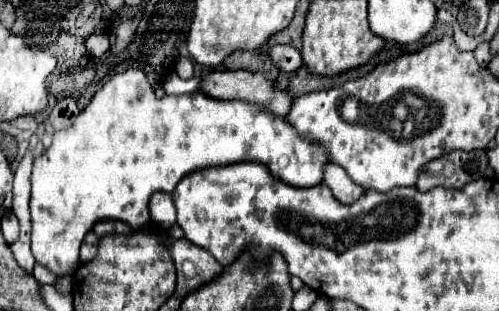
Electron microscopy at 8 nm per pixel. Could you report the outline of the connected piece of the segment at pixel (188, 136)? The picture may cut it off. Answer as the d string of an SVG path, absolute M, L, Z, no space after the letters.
M127 70L123 74L115 74L111 76L103 88L91 98L91 102L87 104L87 108L75 118L73 126L67 128L67 130L59 130L53 134L53 144L49 150L43 152L43 156L39 156L35 162L33 162L33 176L31 176L31 224L33 224L33 238L31 238L31 250L33 250L33 256L39 264L47 266L51 272L59 274L59 276L65 276L65 274L71 274L71 270L79 264L79 246L85 238L85 234L95 226L93 222L101 222L101 220L121 220L125 224L129 224L131 228L139 230L143 226L147 226L151 222L149 218L149 198L153 192L173 192L173 188L177 186L177 182L193 172L193 170L201 170L201 168L207 168L207 166L225 166L225 164L235 164L235 162L241 162L241 160L257 160L261 164L267 164L273 172L273 176L281 178L283 182L291 184L291 186L297 186L297 188L311 188L311 186L317 186L323 182L323 166L329 162L327 158L327 150L323 150L323 146L319 146L317 142L311 142L311 138L303 138L303 134L295 134L295 128L293 126L287 126L287 120L285 118L275 118L275 114L271 114L271 110L263 110L263 106L255 106L253 102L243 102L243 100L215 100L215 98L209 98L205 96L203 92L195 92L193 96L191 94L181 94L181 96L163 96L163 98L157 98L151 84L147 82L143 70Z

